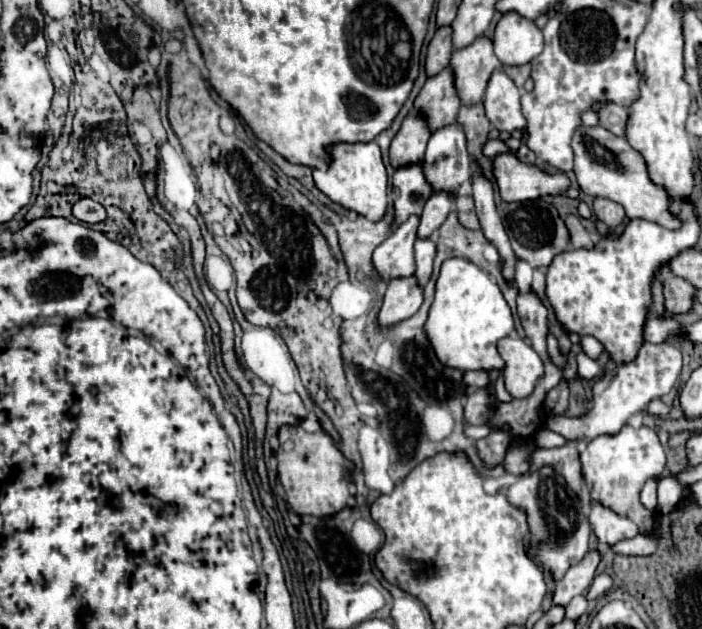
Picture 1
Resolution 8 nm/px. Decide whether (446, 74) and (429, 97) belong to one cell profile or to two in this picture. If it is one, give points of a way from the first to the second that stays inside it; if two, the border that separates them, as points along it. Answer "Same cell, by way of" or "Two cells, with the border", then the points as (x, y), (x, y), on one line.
Same cell, by way of (437, 86)

